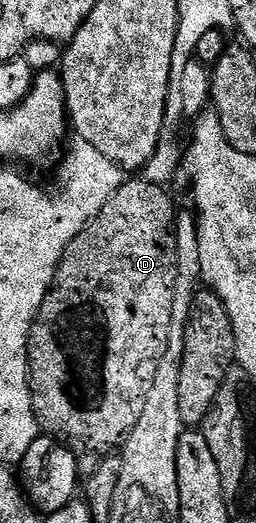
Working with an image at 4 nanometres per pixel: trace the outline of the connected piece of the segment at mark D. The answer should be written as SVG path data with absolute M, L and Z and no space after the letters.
M141 177L126 180L125 184L112 195L111 200L107 201L100 213L84 227L83 232L79 233L79 236L75 237L75 240L71 241L71 245L64 251L52 285L49 286L47 297L44 298L43 305L40 306L40 311L36 315L36 321L29 331L29 388L32 389L32 405L37 413L38 426L48 436L59 439L72 447L74 452L86 451L89 455L104 457L114 450L112 447L120 448L124 444L139 421L144 406L147 405L147 393L151 393L156 370L159 369L161 359L165 356L169 343L174 287L178 275L175 235L177 212L175 213L175 205L166 191L168 190L162 184L153 183Z

